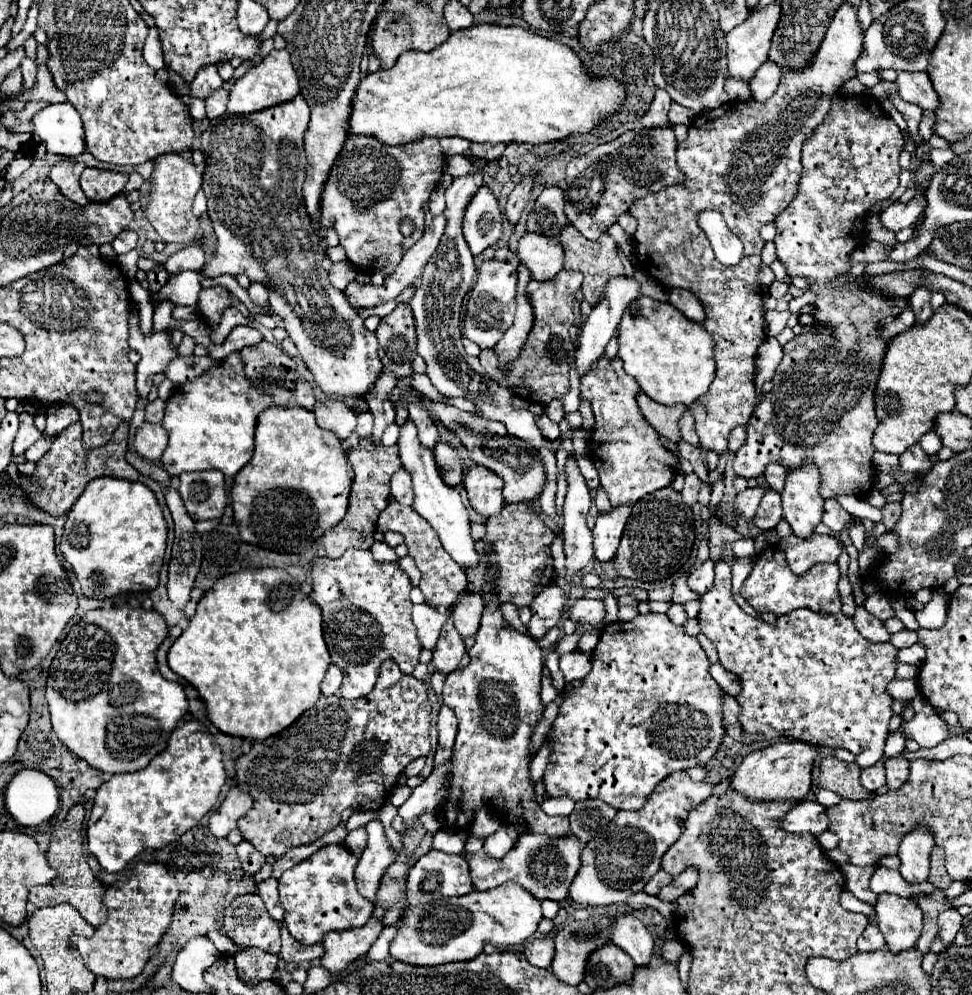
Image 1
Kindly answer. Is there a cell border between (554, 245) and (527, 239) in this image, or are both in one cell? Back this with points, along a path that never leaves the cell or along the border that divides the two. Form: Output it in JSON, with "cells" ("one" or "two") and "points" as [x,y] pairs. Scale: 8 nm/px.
{"cells":"one","points":[[541,246]]}

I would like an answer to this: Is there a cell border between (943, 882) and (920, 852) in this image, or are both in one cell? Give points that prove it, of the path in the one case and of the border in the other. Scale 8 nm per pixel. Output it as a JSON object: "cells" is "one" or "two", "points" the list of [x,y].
{"cells":"two","points":[[928,881],[930,869],[930,854],[932,853],[932,850],[934,849],[935,845]]}

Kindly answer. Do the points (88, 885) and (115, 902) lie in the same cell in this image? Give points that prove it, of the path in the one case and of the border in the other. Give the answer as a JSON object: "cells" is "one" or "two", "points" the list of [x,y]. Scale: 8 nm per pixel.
{"cells":"two","points":[[95,929],[98,928],[98,926],[105,924],[106,920],[108,919],[108,908],[106,908],[106,905],[103,901],[105,893]]}

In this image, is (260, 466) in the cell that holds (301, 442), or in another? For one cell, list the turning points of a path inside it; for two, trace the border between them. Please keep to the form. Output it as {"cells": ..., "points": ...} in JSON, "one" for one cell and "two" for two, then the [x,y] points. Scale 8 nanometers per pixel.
{"cells":"one","points":[[281,455]]}

